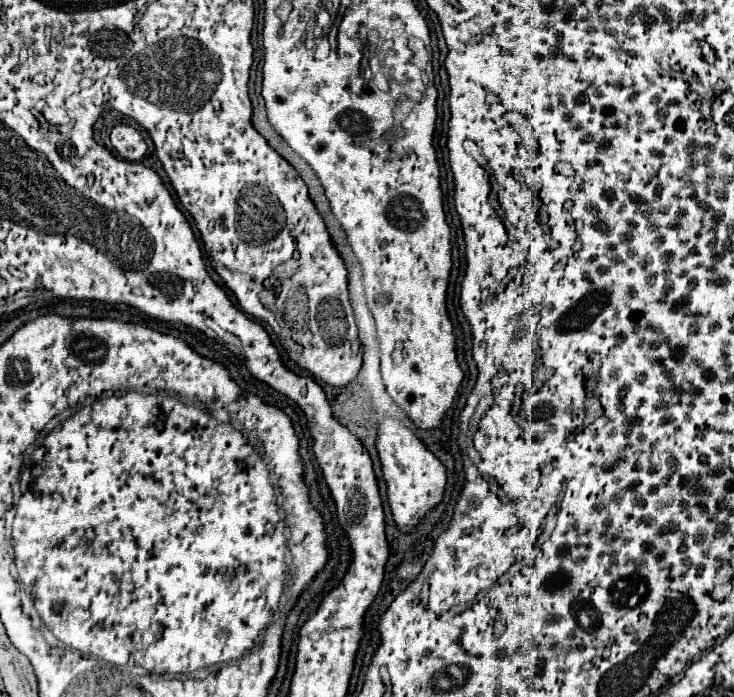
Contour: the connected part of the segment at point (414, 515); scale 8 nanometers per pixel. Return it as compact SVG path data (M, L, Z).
M389 417L379 425L375 447L381 461L383 479L387 483L387 501L393 511L393 519L401 531L409 531L429 509L441 501L447 483L445 467L409 427Z

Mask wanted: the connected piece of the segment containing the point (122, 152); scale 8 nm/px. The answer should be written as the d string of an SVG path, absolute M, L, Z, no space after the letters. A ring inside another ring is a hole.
M131 125L113 127L111 145L115 147L117 155L127 161L139 161L147 151L147 145L145 145L141 133L137 129L133 129Z

